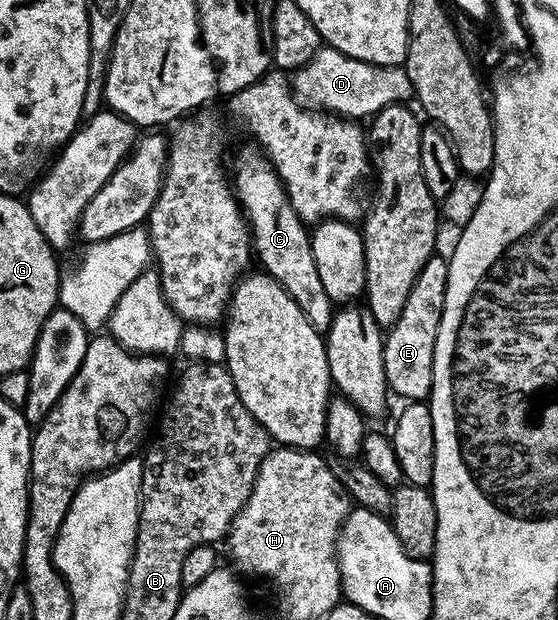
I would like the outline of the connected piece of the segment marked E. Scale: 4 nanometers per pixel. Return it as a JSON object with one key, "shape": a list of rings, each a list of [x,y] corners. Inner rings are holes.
{"shape":[[[433,255],[424,265],[419,278],[413,283],[409,297],[405,299],[404,310],[401,311],[394,325],[386,330],[383,338],[383,366],[388,390],[404,402],[426,402],[431,395],[433,383],[433,351],[437,331],[441,323],[441,311],[445,303],[445,287],[447,286],[446,256]]]}

